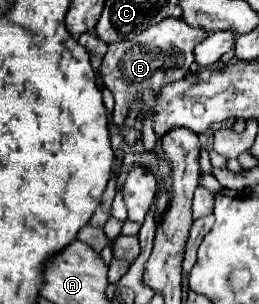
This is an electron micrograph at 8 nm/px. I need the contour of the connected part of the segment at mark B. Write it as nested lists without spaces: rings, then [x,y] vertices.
[[[165,18],[159,24],[149,26],[147,30],[139,32],[129,40],[109,44],[109,50],[101,64],[101,74],[105,86],[115,96],[113,122],[121,124],[127,116],[129,102],[137,100],[145,90],[153,90],[157,94],[163,86],[181,80],[187,74],[189,66],[195,62],[193,56],[195,46],[201,40],[205,40],[207,34],[209,32],[205,28],[201,26],[193,28],[187,22],[183,22],[183,18]]]

